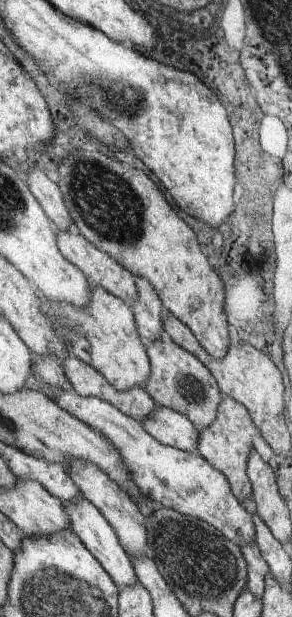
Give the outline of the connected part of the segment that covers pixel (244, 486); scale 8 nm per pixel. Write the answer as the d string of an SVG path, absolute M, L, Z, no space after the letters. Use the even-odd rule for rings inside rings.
M224 395L213 424L203 429L199 436L198 452L226 475L231 493L242 504L245 504L253 494L253 484L246 470L250 454L254 450L252 440L255 435L261 435L261 432L254 425L250 411L243 406L243 403Z

